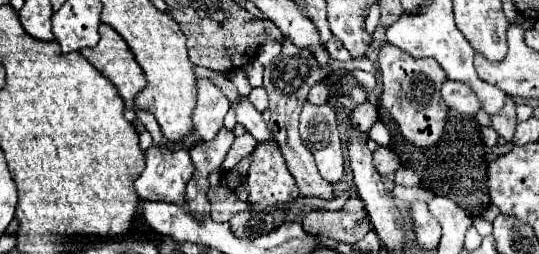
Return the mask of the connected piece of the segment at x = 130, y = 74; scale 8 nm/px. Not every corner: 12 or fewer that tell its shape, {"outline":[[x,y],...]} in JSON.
{"outline":[[102,23],[80,53],[116,85],[126,107],[146,77],[126,41]]}

